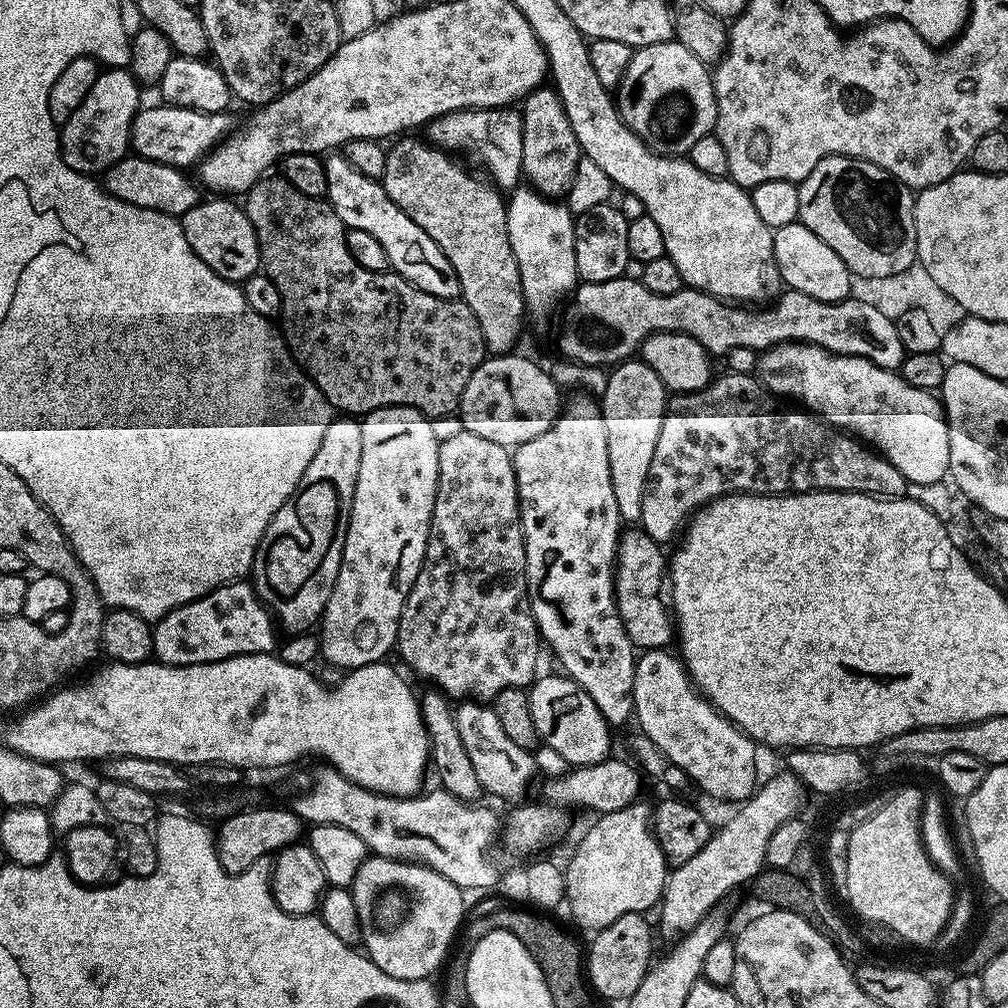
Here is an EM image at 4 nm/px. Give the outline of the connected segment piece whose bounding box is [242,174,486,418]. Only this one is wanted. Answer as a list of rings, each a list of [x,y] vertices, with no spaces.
[[[283,175],[271,176],[261,178],[255,186],[248,189],[242,200],[242,207],[250,218],[250,226],[254,226],[254,234],[258,238],[262,271],[265,276],[271,278],[274,286],[278,286],[278,294],[282,294],[278,320],[282,325],[284,341],[288,344],[288,349],[291,350],[300,369],[308,373],[308,377],[318,386],[318,390],[322,390],[329,404],[340,414],[351,414],[353,417],[363,418],[379,408],[413,408],[429,418],[453,415],[459,409],[460,395],[462,390],[466,390],[466,382],[470,382],[470,374],[474,374],[474,370],[478,370],[478,366],[486,358],[482,330],[470,306],[460,298],[443,300],[434,294],[426,294],[426,290],[418,290],[418,286],[406,282],[406,278],[402,278],[397,272],[391,270],[371,272],[366,270],[366,266],[358,266],[358,262],[354,262],[354,254],[350,254],[346,246],[344,224],[338,218],[338,214],[334,214],[332,205],[327,199],[310,198],[294,190],[294,186],[290,186],[290,182],[286,182]]]

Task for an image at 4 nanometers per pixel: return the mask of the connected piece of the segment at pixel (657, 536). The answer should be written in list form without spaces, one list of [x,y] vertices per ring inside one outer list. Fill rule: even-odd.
[[[731,370],[725,373],[725,376],[717,375],[700,392],[673,395],[668,401],[668,409],[664,411],[658,446],[654,446],[654,458],[650,458],[650,470],[646,474],[642,514],[638,521],[639,527],[650,534],[657,544],[671,545],[688,521],[720,496],[734,496],[742,492],[751,496],[783,496],[793,492],[861,492],[867,496],[900,498],[907,493],[909,483],[902,470],[857,437],[832,427],[827,420],[807,410],[789,406],[768,391],[755,375]]]

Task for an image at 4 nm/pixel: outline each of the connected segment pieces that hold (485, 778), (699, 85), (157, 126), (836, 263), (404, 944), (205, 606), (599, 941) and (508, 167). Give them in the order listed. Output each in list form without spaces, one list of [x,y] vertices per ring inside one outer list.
[[[464,702],[455,709],[458,734],[462,737],[462,746],[466,746],[466,755],[474,765],[474,774],[478,774],[478,782],[485,793],[501,796],[504,800],[519,801],[528,788],[532,776],[537,775],[536,758],[531,751],[510,742],[506,730],[502,730],[502,722],[498,722],[495,707],[484,702]]]
[[[674,38],[633,51],[630,66],[626,66],[626,74],[620,80],[619,88],[615,89],[614,103],[624,125],[659,156],[687,157],[690,146],[694,146],[698,138],[710,135],[716,126],[716,95],[709,65],[694,58],[694,54]]]
[[[156,102],[153,108],[141,107],[132,123],[130,148],[135,155],[150,158],[150,162],[162,162],[188,170],[200,161],[233,131],[231,115],[228,112],[199,112],[179,108],[173,104]]]
[[[794,223],[790,226],[782,226],[772,233],[774,242],[774,254],[776,255],[776,265],[780,271],[780,279],[793,292],[810,294],[810,298],[818,298],[818,302],[838,302],[849,299],[853,295],[852,283],[854,277],[849,272],[847,266],[810,230],[802,223]]]
[[[369,855],[368,859],[362,862],[362,866],[358,866],[358,874],[350,891],[354,906],[358,906],[363,951],[382,971],[390,974],[390,978],[403,980],[426,980],[433,975],[431,972],[436,972],[439,968],[441,971],[449,955],[448,947],[451,946],[452,939],[458,936],[466,920],[465,893],[461,888],[454,886],[454,882],[424,864]]]
[[[247,579],[233,580],[231,584],[215,588],[209,596],[183,604],[155,621],[152,630],[152,650],[159,663],[173,664],[176,668],[187,664],[209,664],[219,660],[229,660],[235,656],[271,653],[278,644],[276,632],[278,633],[278,625],[267,606],[260,601],[260,595],[256,593],[255,587]]]
[[[635,912],[634,914],[622,914],[622,918],[614,918],[614,922],[610,922],[610,926],[599,929],[595,933],[596,936],[592,940],[592,949],[586,952],[586,980],[590,985],[591,991],[596,992],[600,996],[605,996],[608,1000],[620,1000],[626,1002],[634,994],[634,990],[638,990],[638,986],[642,986],[642,978],[646,978],[648,969],[654,963],[654,955],[652,956],[652,932],[654,936],[654,928],[648,925],[647,915]]]
[[[511,107],[465,108],[463,112],[451,112],[431,120],[426,125],[426,136],[436,147],[449,154],[465,152],[474,163],[485,168],[483,171],[491,177],[497,188],[511,190],[522,180],[523,129],[519,111]]]

